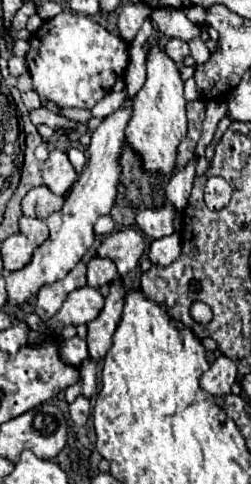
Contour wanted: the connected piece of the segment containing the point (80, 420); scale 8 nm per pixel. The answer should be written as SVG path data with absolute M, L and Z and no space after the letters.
M80 395L80 397L68 407L68 411L70 411L70 417L72 417L72 421L74 421L76 425L86 425L86 421L88 421L88 417L90 417L90 401Z

